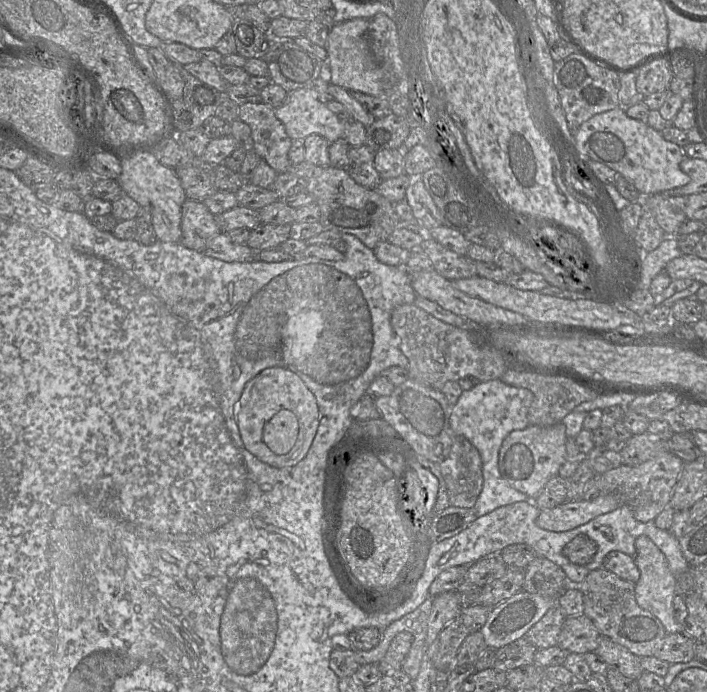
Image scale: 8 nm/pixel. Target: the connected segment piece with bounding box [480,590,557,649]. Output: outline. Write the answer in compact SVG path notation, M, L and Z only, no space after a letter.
M521 590L491 607L480 632L487 646L501 648L523 638L530 628L556 604L557 598L545 598Z

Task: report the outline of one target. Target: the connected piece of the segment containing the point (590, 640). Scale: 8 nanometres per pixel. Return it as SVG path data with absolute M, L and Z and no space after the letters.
M584 614L567 617L558 640L558 646L570 653L595 652L601 634L593 622Z

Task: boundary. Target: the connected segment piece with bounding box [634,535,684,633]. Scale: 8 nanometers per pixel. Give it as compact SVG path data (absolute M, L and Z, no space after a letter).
M640 535L636 538L635 549L634 560L640 571L640 577L635 583L635 599L637 604L656 616L667 633L684 633L684 625L676 621L673 607L673 599L679 592L679 581L671 572L664 554L645 535Z

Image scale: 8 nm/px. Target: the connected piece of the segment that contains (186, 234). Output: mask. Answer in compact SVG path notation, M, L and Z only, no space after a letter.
M186 199L181 209L181 232L181 244L204 252L208 239L222 231L216 222L216 216L209 211L203 201Z

